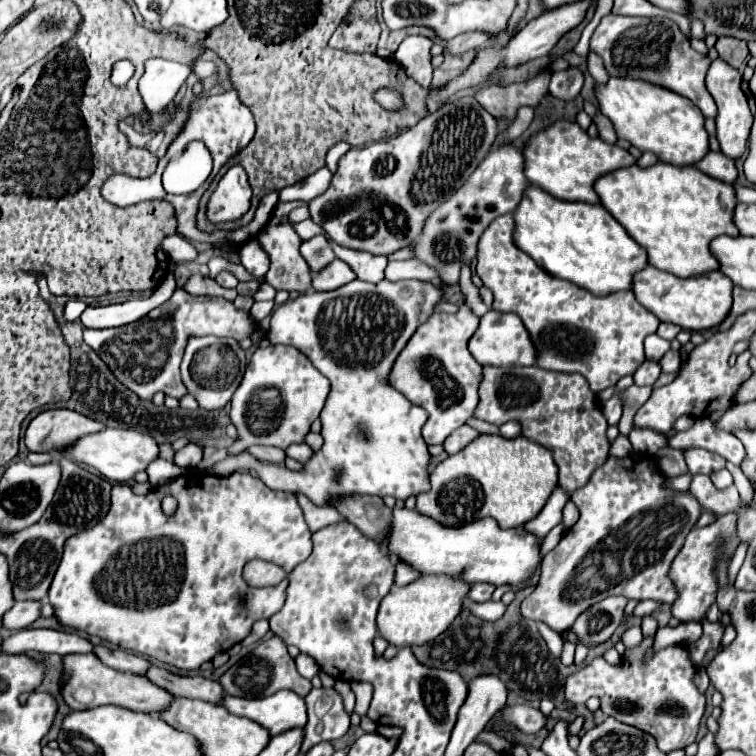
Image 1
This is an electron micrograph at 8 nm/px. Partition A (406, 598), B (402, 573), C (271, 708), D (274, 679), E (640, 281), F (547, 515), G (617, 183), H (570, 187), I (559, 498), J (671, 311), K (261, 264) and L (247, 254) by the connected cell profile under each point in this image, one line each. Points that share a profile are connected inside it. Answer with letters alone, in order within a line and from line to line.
A
B
C
D
E J
F I
G
H
K L

